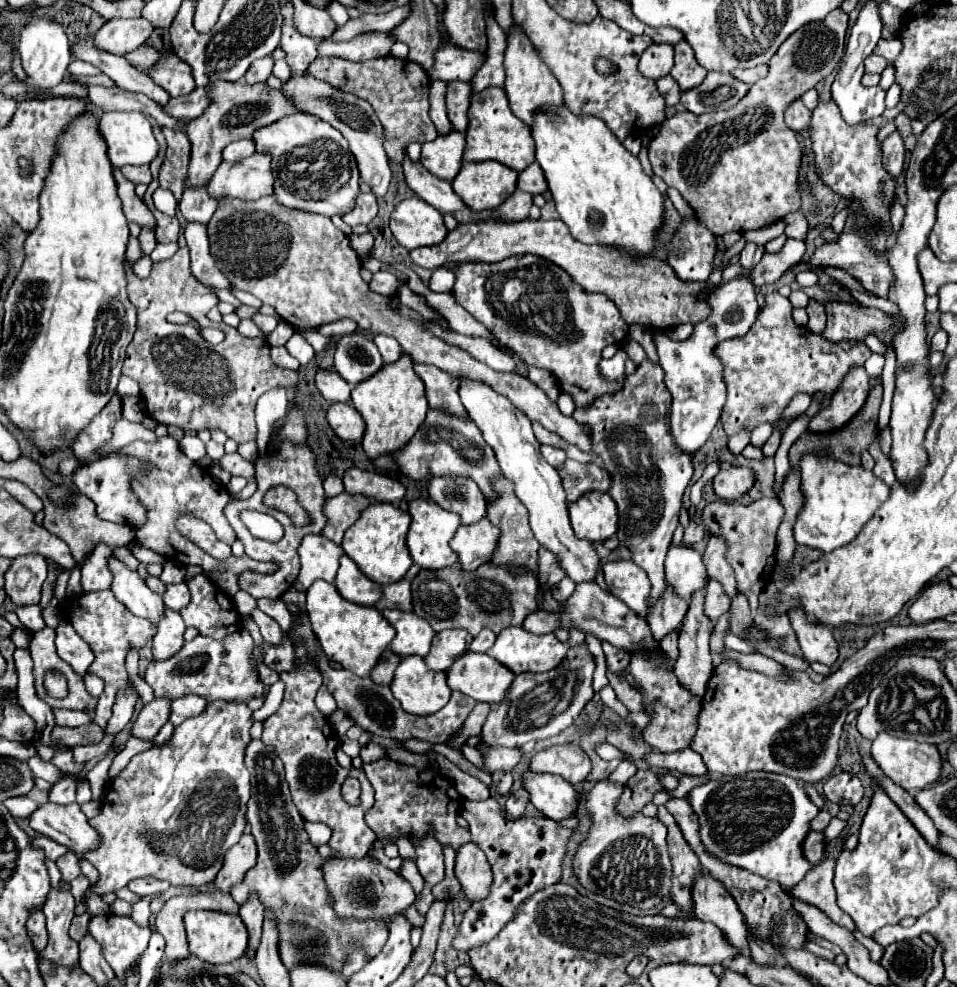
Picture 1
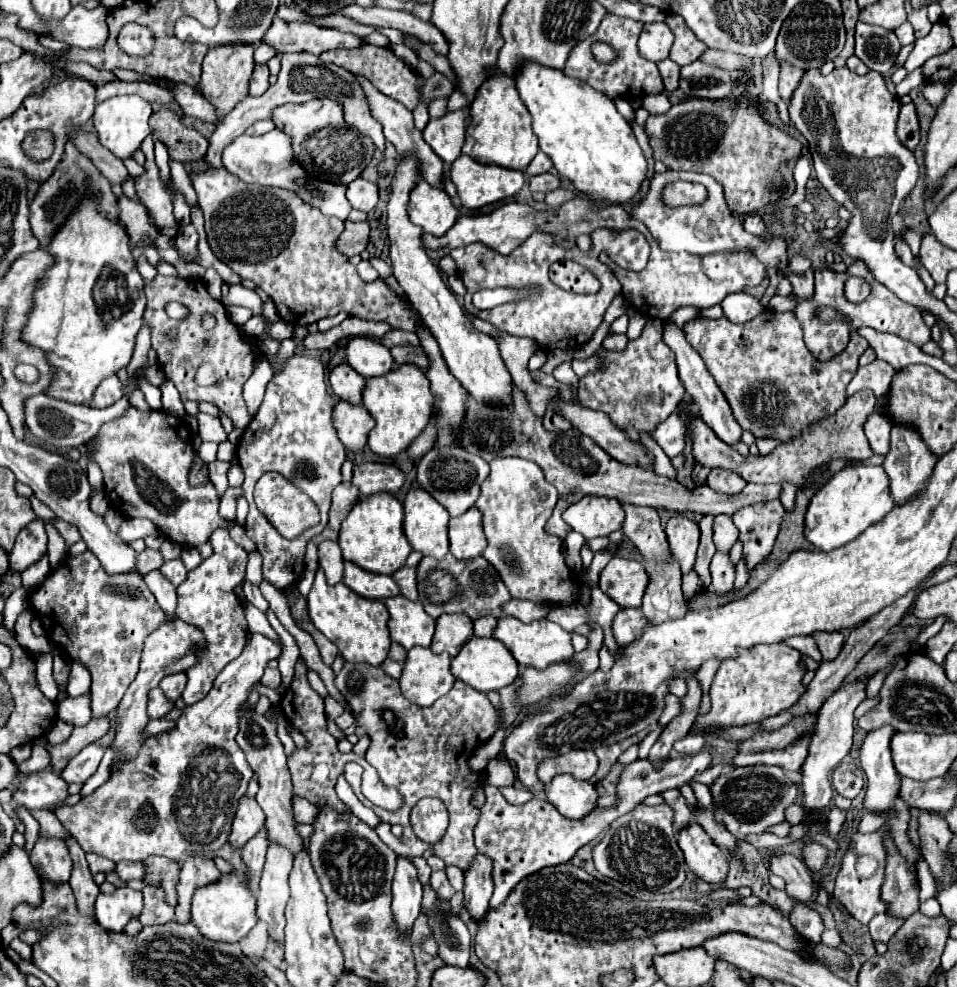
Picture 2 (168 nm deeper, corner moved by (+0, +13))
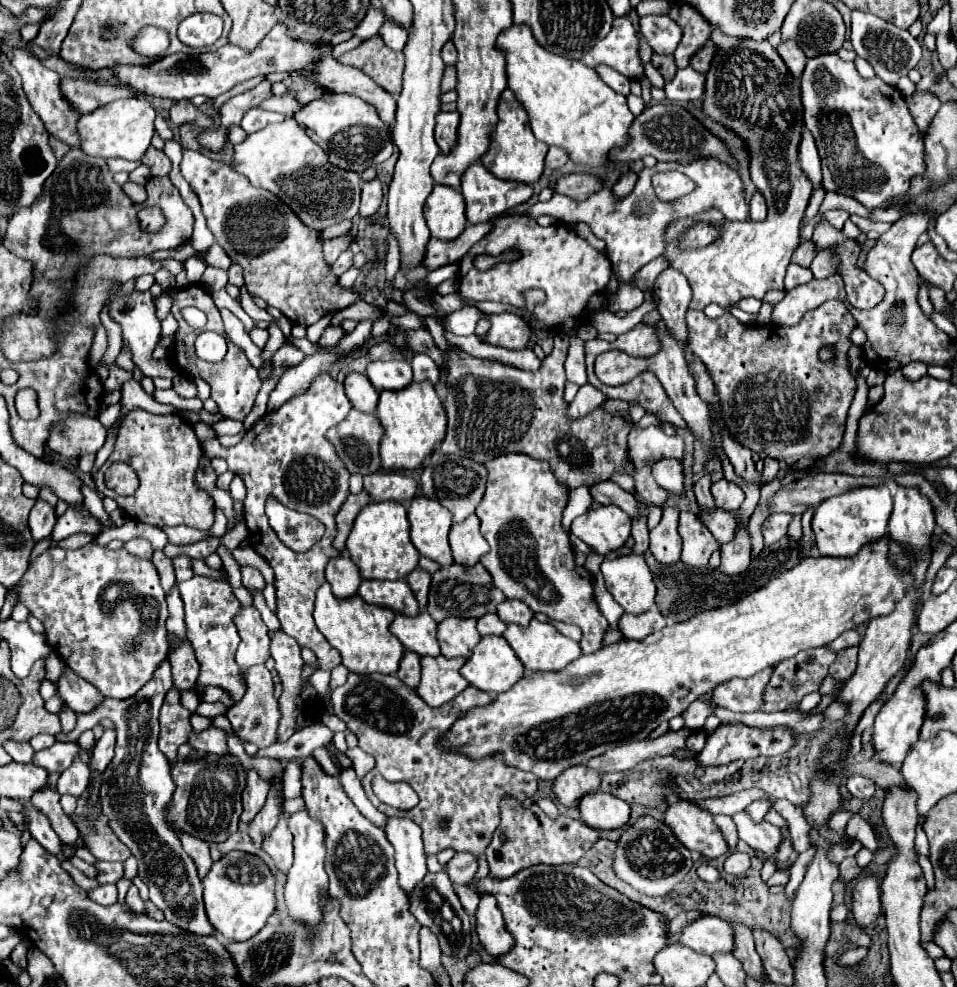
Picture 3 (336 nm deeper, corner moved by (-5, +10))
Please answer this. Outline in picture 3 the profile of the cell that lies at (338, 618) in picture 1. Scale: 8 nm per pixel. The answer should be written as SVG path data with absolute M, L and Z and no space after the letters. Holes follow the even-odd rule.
M324 583L316 593L316 609L314 609L316 627L326 637L326 641L342 655L342 665L352 673L392 675L398 671L400 659L404 655L404 645L388 629L394 617L396 613L392 609L370 605L358 595L338 601L332 595L328 583Z

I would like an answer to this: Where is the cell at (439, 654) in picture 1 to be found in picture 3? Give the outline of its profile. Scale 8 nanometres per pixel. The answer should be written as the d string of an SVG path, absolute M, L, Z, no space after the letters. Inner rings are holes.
M444 619L442 623L438 623L438 641L444 657L468 659L472 655L472 649L480 641L476 619Z

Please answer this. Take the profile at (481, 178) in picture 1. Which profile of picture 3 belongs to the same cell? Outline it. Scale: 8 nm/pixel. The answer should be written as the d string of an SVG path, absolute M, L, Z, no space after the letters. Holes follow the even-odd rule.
M476 163L462 175L462 195L466 201L466 219L476 225L526 203L532 197L532 187L492 177L490 171Z

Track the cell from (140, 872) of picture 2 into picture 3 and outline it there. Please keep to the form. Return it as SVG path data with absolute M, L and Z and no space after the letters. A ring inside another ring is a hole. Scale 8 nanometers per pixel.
M96 861L94 867L96 867L96 871L98 871L98 875L96 875L96 881L98 881L98 883L116 883L116 881L124 875L122 863Z

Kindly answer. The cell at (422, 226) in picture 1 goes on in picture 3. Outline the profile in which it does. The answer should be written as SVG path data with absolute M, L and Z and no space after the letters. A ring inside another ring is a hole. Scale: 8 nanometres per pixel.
M434 185L424 205L424 219L432 237L440 241L456 239L466 227L462 193L452 187Z

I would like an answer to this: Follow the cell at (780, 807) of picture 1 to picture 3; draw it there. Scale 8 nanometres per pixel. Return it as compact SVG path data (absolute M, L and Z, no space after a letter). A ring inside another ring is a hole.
M754 801L754 803L750 803L750 805L746 807L746 811L752 815L754 821L762 821L768 809L770 809L770 803L768 803L768 801Z

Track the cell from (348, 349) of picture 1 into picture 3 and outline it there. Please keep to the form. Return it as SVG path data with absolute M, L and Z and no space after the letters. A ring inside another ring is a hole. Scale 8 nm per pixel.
M370 361L366 375L376 391L398 391L412 383L412 367L402 361Z

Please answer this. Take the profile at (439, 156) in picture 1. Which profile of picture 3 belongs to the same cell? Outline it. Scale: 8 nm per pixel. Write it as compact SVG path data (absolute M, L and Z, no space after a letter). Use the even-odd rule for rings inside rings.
M458 111L438 113L438 117L436 117L436 143L442 153L448 153L454 147L456 131L458 131Z

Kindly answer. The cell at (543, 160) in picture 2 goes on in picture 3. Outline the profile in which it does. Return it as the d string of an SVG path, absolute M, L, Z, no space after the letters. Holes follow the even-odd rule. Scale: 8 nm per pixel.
M550 147L548 155L546 155L546 167L560 169L566 161L568 161L568 153L566 151L560 151L560 147Z

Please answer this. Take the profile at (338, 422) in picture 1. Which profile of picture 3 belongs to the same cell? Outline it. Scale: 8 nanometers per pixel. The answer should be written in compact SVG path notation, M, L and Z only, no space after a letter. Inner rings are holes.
M352 409L340 425L332 427L326 433L326 439L336 445L336 453L350 473L370 475L382 465L378 453L382 435L384 427L380 425L376 415Z

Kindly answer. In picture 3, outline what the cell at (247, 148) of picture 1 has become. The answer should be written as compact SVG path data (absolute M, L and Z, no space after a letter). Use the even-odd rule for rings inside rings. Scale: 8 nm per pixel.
M254 107L254 109L250 109L246 115L244 115L244 119L242 119L242 129L246 131L246 133L256 133L256 131L260 131L260 129L264 129L266 125L270 125L270 123L278 123L278 121L282 121L284 117L280 115L280 113L272 113L272 111L264 111L264 109L258 109L258 107Z

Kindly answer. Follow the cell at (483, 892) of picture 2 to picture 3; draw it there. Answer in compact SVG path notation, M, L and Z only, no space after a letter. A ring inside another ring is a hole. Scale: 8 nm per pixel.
M492 895L480 897L480 905L476 911L476 933L484 951L494 959L498 959L498 955L506 955L506 951L514 947L512 935L506 931L502 913L496 907L496 899Z

